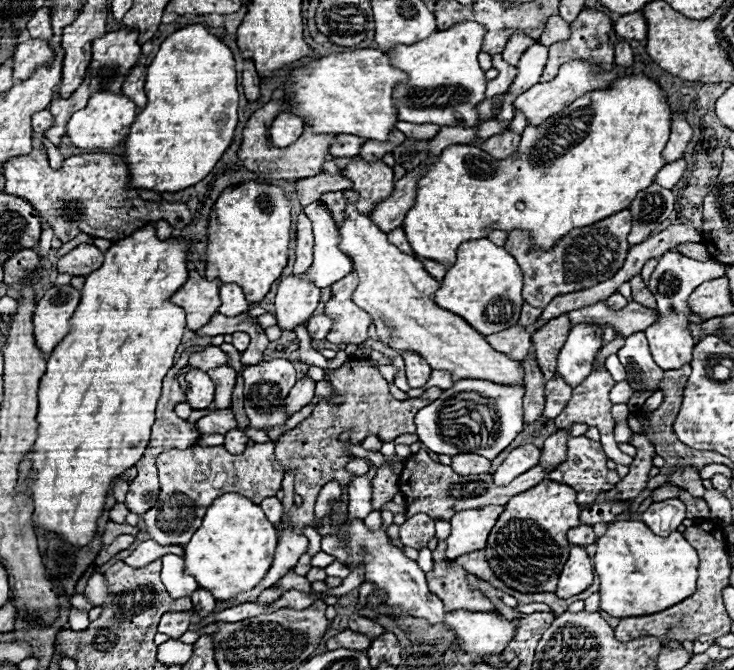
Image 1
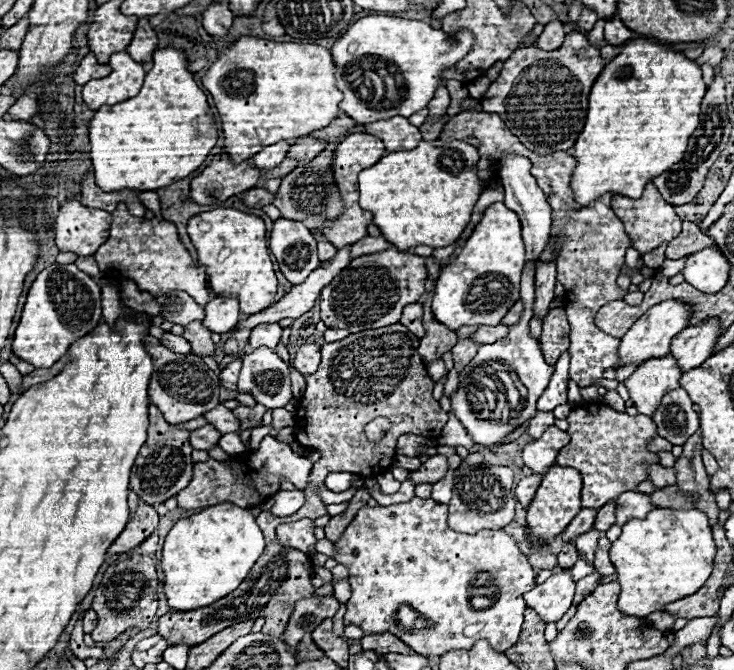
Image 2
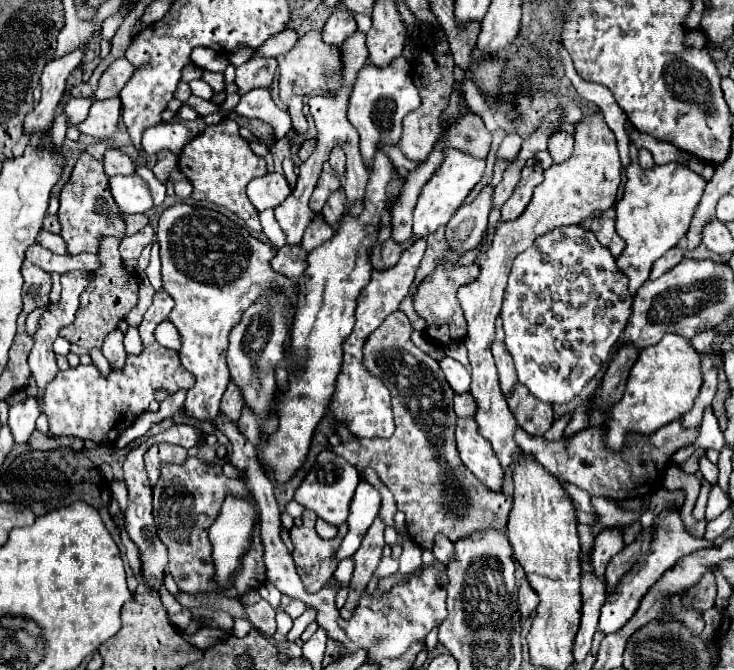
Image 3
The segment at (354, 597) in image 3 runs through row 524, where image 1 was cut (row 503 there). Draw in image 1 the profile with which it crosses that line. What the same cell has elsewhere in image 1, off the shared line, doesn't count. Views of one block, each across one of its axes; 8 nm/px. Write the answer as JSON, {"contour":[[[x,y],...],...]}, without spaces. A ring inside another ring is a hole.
{"contour":[[[388,462],[376,472],[372,480],[372,508],[380,510],[386,502],[390,502],[398,494],[398,476],[394,476]]]}

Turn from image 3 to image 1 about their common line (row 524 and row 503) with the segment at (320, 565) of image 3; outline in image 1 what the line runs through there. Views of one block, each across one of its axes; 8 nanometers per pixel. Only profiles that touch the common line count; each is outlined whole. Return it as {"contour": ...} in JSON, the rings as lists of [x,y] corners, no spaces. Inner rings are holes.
{"contour":[[[348,358],[340,368],[334,370],[334,374],[326,374],[326,380],[338,390],[340,394],[346,396],[346,402],[342,406],[330,406],[330,404],[316,404],[314,412],[304,418],[294,430],[282,434],[276,442],[276,458],[284,468],[294,466],[296,482],[294,482],[294,492],[302,498],[300,504],[292,506],[288,512],[288,524],[296,534],[304,534],[306,526],[316,528],[320,536],[324,534],[334,534],[338,526],[346,522],[346,508],[348,508],[348,484],[354,480],[354,474],[346,470],[346,464],[354,458],[348,446],[356,444],[360,446],[366,436],[378,436],[382,442],[392,442],[400,434],[414,434],[414,414],[422,408],[434,402],[442,390],[432,386],[428,388],[420,398],[410,398],[410,400],[396,400],[390,390],[386,380],[380,376],[376,366],[368,366],[360,362],[358,358]],[[348,432],[348,440],[342,442],[340,436]],[[326,482],[340,482],[342,486],[342,498],[340,498],[340,510],[336,516],[330,518],[316,518],[314,516],[314,502],[320,492],[320,488]]]}

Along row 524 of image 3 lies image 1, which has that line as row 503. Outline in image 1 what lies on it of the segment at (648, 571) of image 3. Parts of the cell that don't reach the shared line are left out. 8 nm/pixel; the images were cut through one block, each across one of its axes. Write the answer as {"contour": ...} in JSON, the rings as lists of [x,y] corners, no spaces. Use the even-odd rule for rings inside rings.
{"contour":[[[668,498],[662,502],[654,502],[644,514],[642,522],[658,536],[668,536],[674,532],[686,518],[686,506],[678,498]]]}

